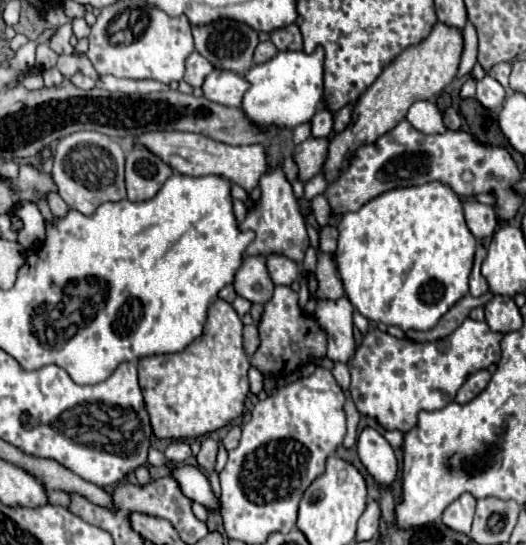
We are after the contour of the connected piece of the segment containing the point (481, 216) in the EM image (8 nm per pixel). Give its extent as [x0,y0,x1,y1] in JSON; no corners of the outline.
[463,201,497,241]

